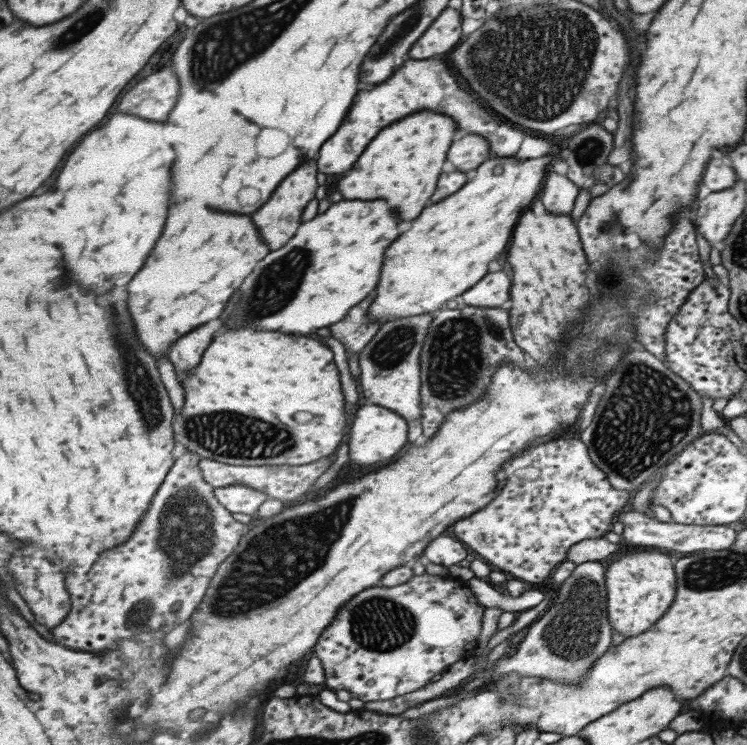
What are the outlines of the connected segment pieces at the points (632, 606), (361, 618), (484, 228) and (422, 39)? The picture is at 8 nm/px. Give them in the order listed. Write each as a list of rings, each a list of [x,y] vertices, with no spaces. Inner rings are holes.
[[[641,550],[625,552],[609,563],[604,572],[606,615],[614,633],[623,637],[647,630],[673,600],[674,568],[671,568],[668,551]]]
[[[428,573],[413,575],[399,586],[363,590],[345,604],[347,606],[341,606],[335,616],[335,622],[323,630],[317,646],[313,646],[313,654],[321,660],[325,670],[326,689],[345,690],[351,699],[363,702],[389,700],[414,692],[457,660],[474,656],[485,611],[466,583]]]
[[[551,156],[515,162],[513,158],[485,160],[475,170],[475,178],[451,194],[447,200],[421,210],[409,224],[409,230],[397,236],[385,250],[375,298],[367,308],[371,322],[387,322],[415,314],[429,314],[441,302],[463,294],[481,276],[499,252],[503,252],[517,214],[533,198],[539,198],[543,172],[551,169]],[[537,194],[537,196],[535,196]]]
[[[445,8],[435,18],[435,22],[431,22],[431,26],[419,36],[419,42],[411,46],[409,58],[423,60],[423,58],[431,58],[435,54],[443,54],[451,50],[459,34],[464,30],[461,25],[462,19],[458,9]]]

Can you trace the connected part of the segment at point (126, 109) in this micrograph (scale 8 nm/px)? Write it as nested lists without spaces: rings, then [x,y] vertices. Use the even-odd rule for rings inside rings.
[[[163,68],[129,88],[117,104],[117,114],[121,112],[149,122],[163,122],[175,104],[175,98],[177,80],[171,74],[171,68]]]

